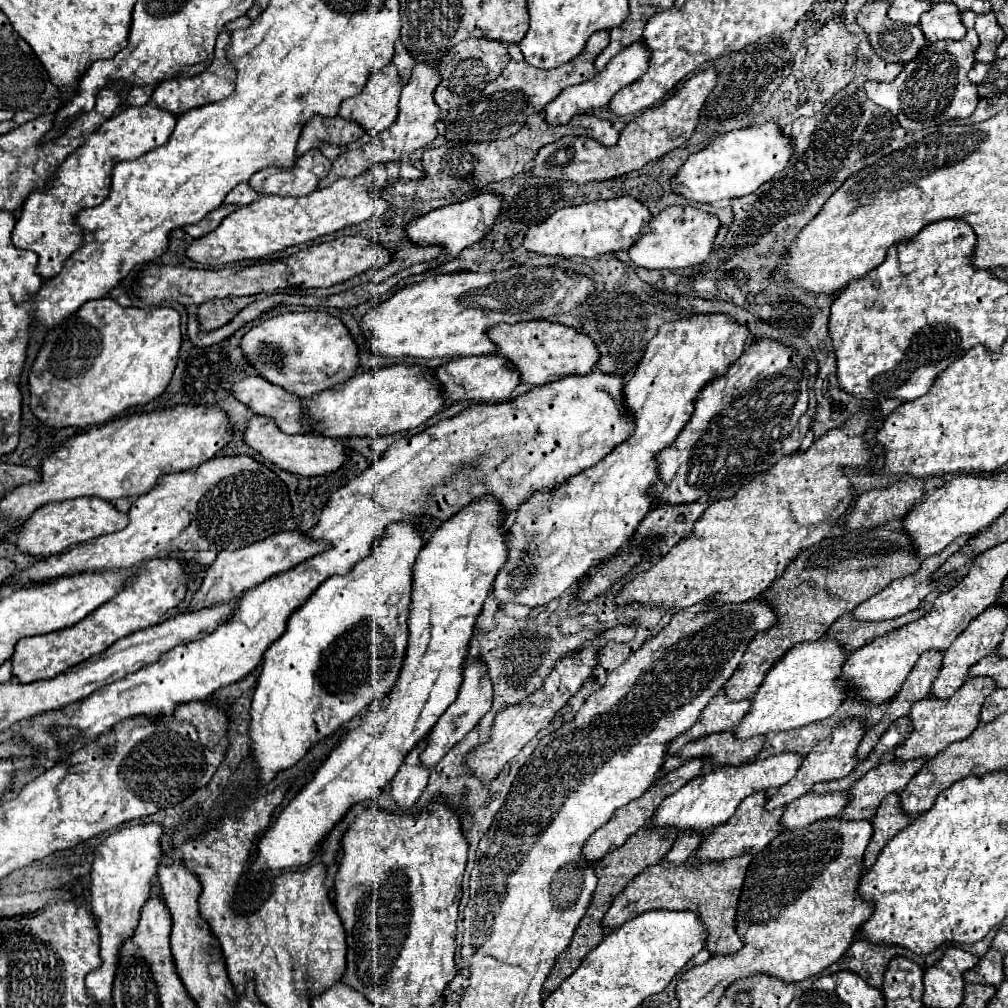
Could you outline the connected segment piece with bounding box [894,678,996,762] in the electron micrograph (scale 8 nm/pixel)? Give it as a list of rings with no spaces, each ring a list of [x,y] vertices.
[[[970,678],[966,680],[954,696],[940,700],[934,696],[928,696],[926,700],[920,700],[912,706],[908,718],[912,720],[912,734],[910,738],[906,738],[894,752],[894,760],[906,762],[906,760],[916,760],[916,758],[932,758],[938,752],[942,752],[948,744],[962,740],[966,736],[970,736],[976,728],[978,728],[978,720],[980,720],[980,708],[986,700],[988,694],[994,692],[996,686],[992,686],[990,678]]]

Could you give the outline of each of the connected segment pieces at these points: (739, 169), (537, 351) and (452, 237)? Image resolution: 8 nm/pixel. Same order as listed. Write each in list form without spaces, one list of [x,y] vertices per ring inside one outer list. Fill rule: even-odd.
[[[774,122],[762,126],[732,130],[728,134],[716,136],[704,150],[690,154],[678,174],[670,180],[674,194],[696,202],[714,204],[720,200],[742,198],[758,190],[776,172],[780,172],[792,154],[792,142],[786,138]]]
[[[548,320],[496,324],[488,330],[488,338],[496,344],[496,354],[508,358],[520,372],[520,380],[532,386],[544,386],[570,374],[588,374],[600,358],[594,342],[586,334]]]
[[[482,192],[464,202],[456,202],[416,218],[408,226],[408,234],[418,244],[442,244],[446,246],[446,252],[450,254],[450,258],[456,258],[466,248],[466,236],[486,236],[486,228],[494,226],[500,210],[502,210],[502,198],[494,192]]]

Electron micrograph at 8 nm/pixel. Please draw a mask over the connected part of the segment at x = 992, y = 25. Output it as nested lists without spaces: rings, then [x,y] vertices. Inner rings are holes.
[[[962,12],[962,22],[966,28],[972,28],[978,32],[980,46],[974,52],[974,58],[978,62],[992,62],[996,58],[996,48],[1004,40],[1004,30],[998,26],[994,14],[972,14]]]

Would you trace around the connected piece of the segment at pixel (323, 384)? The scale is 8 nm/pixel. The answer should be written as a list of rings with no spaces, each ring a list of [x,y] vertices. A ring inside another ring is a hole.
[[[286,312],[276,314],[250,328],[240,340],[242,354],[260,376],[290,394],[310,398],[352,378],[358,370],[358,348],[348,328],[328,312]]]

